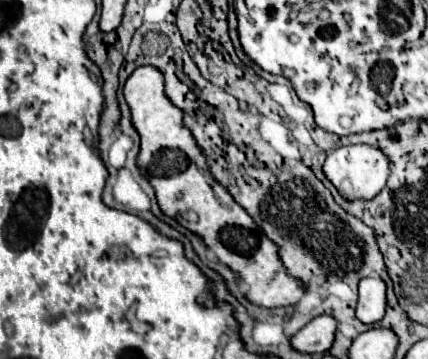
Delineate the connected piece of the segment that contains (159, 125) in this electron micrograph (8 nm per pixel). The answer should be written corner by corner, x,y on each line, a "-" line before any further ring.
154,66
136,68
124,84
124,98
132,112
132,126
140,134
138,170
152,184
160,210
196,234
204,246
236,274
248,302
262,308
298,304
306,292
302,282
286,274
278,246
256,228
244,208
210,176
204,154
196,146
190,130
182,126
182,110
172,106
164,96
162,74

